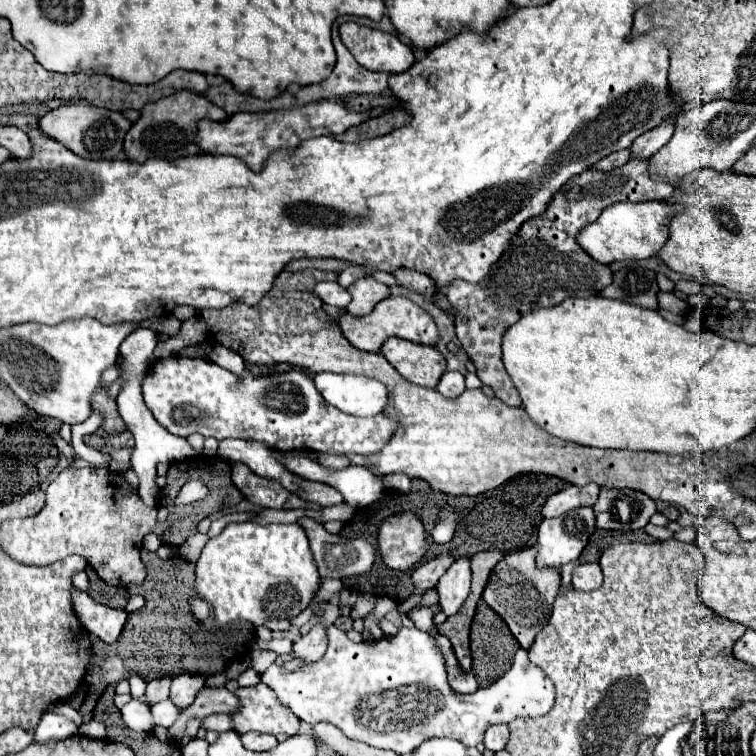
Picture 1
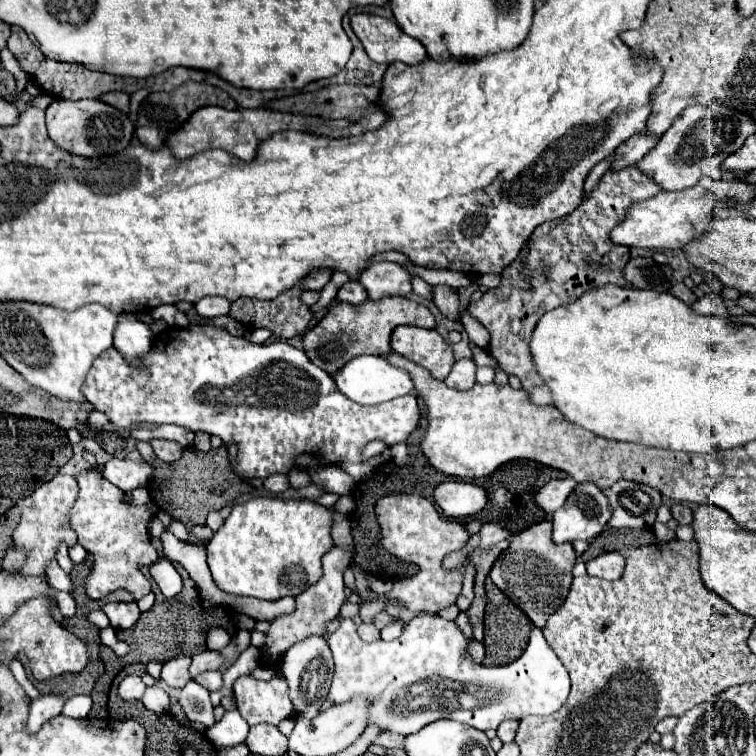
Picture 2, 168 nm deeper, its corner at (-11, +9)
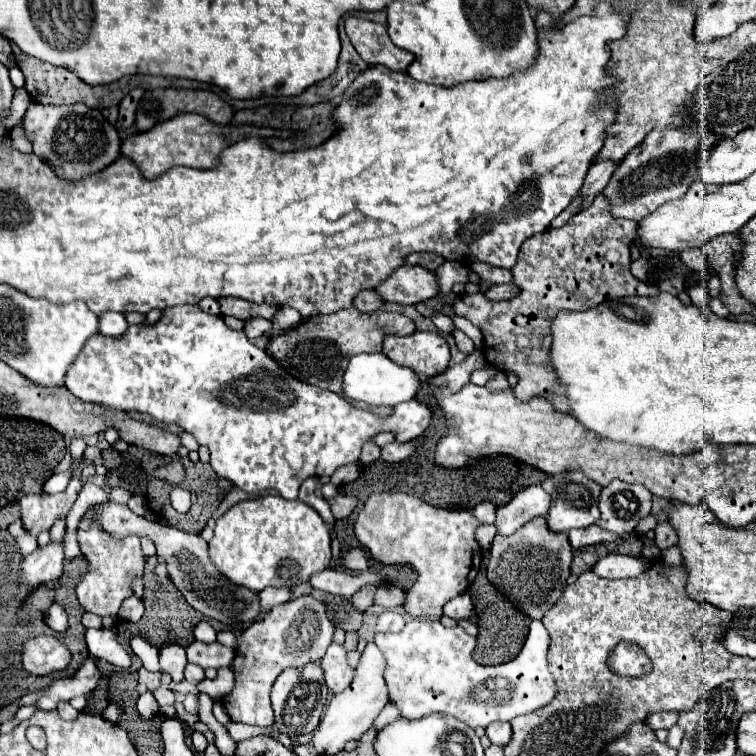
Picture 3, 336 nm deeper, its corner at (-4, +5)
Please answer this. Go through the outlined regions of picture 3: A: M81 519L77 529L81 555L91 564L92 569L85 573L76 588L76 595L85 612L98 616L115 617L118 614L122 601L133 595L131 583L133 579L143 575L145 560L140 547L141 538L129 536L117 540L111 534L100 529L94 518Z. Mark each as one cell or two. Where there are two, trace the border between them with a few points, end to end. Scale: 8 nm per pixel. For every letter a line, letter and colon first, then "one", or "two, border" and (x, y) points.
A: one

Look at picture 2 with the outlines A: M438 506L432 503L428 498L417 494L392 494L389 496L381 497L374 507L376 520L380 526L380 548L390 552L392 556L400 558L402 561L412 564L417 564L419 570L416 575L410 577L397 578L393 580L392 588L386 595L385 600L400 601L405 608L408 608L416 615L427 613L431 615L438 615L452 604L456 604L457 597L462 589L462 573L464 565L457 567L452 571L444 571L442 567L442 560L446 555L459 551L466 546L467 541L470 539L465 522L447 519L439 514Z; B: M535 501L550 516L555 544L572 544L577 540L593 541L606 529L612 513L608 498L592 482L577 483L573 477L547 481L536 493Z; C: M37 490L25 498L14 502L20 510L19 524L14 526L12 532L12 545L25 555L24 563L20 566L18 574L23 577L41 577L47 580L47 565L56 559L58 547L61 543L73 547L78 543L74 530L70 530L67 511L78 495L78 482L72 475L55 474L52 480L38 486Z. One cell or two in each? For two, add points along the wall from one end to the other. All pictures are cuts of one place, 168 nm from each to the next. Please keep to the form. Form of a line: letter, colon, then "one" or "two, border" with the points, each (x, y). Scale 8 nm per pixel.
A: one
B: two, border (578, 483), (562, 506), (558, 507), (550, 516)
C: one

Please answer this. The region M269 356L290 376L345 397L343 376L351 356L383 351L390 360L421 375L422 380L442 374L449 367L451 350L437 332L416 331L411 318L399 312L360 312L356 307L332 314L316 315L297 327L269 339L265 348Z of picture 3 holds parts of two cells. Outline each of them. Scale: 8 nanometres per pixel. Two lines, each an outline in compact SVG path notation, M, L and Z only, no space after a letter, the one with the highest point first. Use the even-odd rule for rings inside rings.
M352 307L332 314L316 315L288 332L279 333L269 339L265 350L285 372L296 380L313 384L324 390L331 390L345 397L343 376L351 356L381 352L386 336L410 336L414 331L416 331L414 322L403 313L387 312L382 309L364 313Z
M414 331L410 336L388 335L383 353L400 366L421 375L422 380L442 374L449 367L451 350L437 332Z

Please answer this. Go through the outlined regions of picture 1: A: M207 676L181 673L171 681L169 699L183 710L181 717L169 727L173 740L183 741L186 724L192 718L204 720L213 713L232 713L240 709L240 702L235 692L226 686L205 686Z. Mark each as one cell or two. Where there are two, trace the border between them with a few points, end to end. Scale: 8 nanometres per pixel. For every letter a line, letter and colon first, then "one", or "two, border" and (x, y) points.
A: two, border (205, 686), (194, 698), (183, 710)

